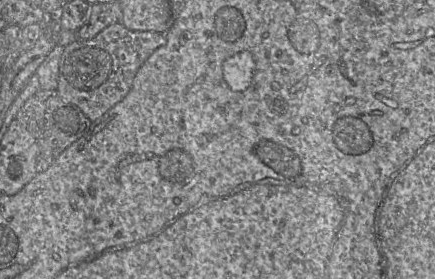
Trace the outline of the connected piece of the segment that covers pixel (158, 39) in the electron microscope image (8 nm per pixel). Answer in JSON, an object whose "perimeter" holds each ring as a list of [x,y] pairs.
{"perimeter":[[[121,23],[106,27],[93,39],[77,39],[63,48],[56,91],[95,122],[125,98],[138,70],[166,40],[166,33],[129,30]]]}

